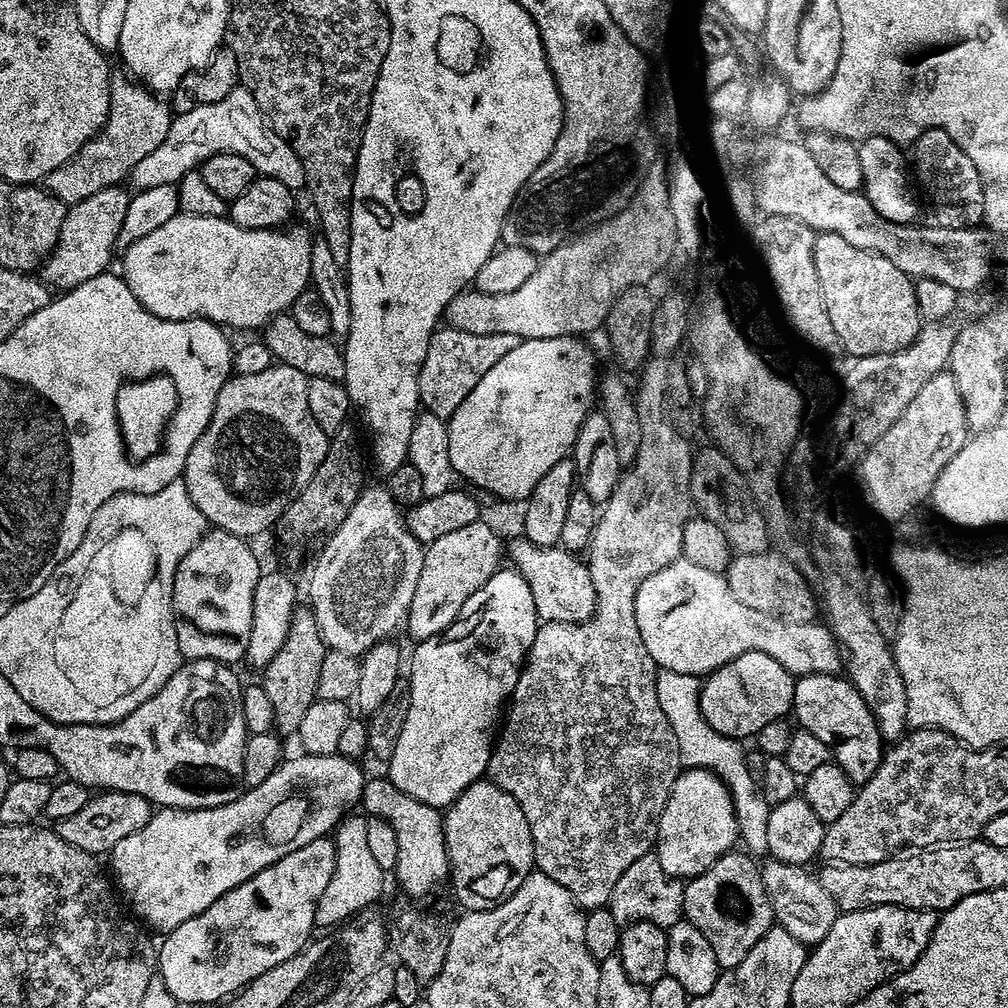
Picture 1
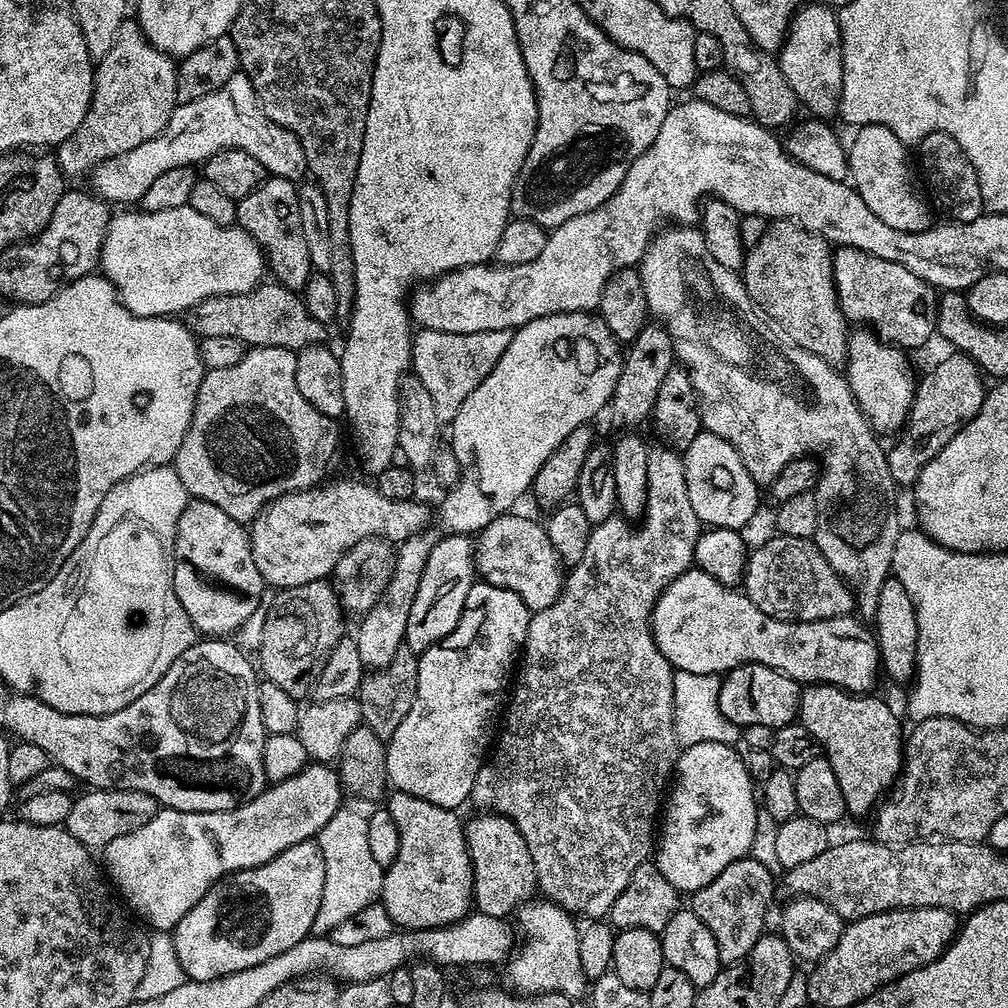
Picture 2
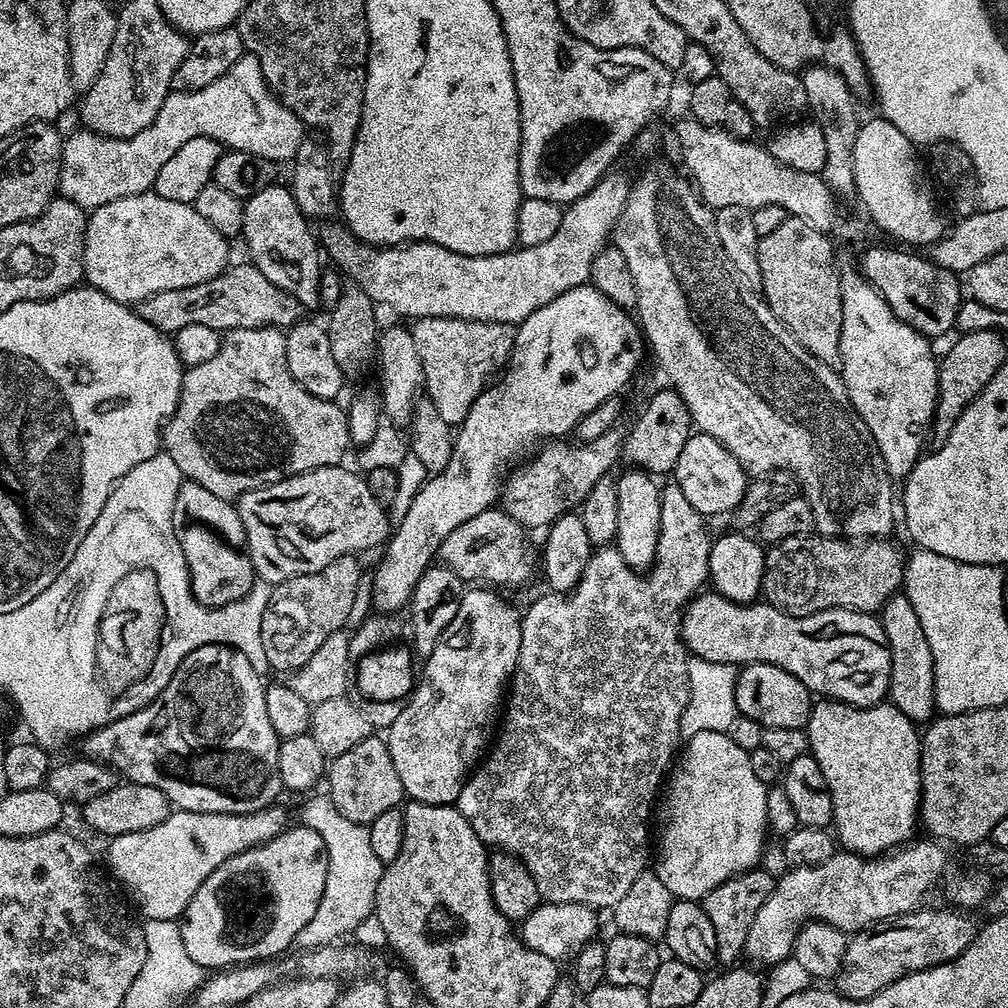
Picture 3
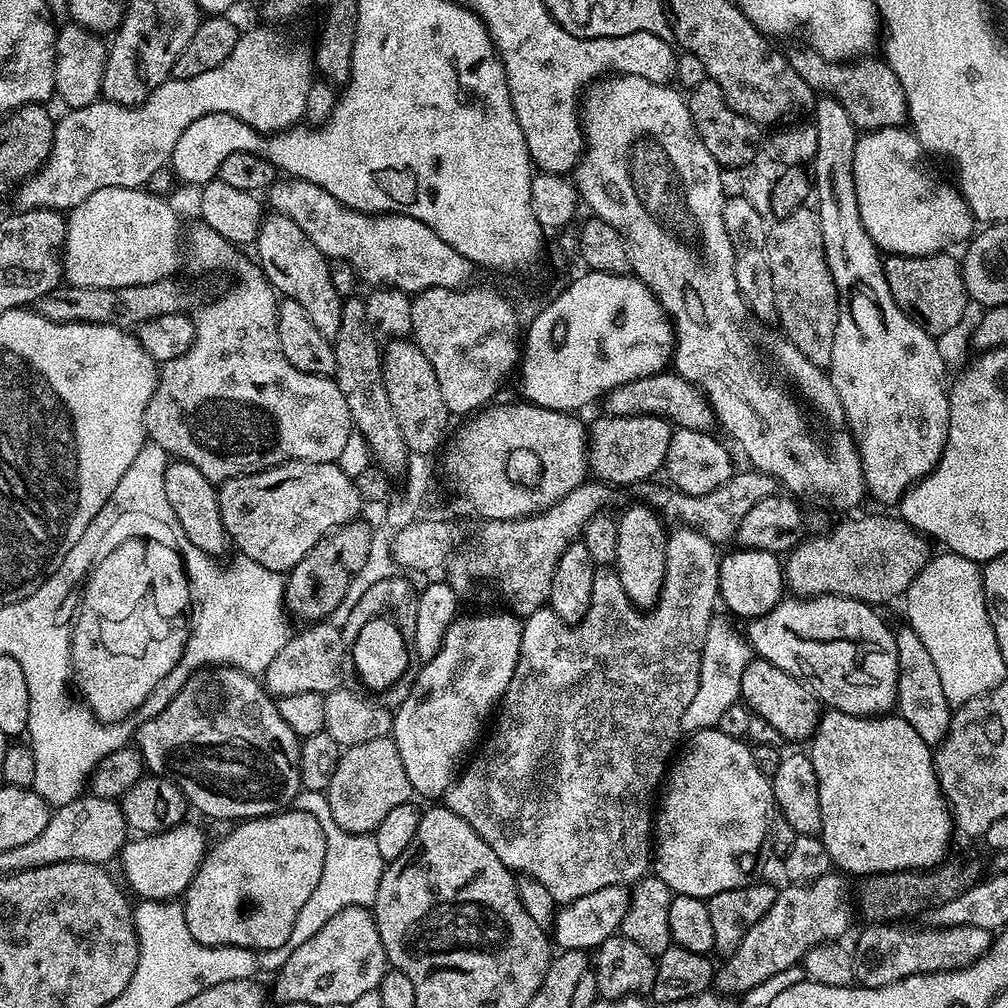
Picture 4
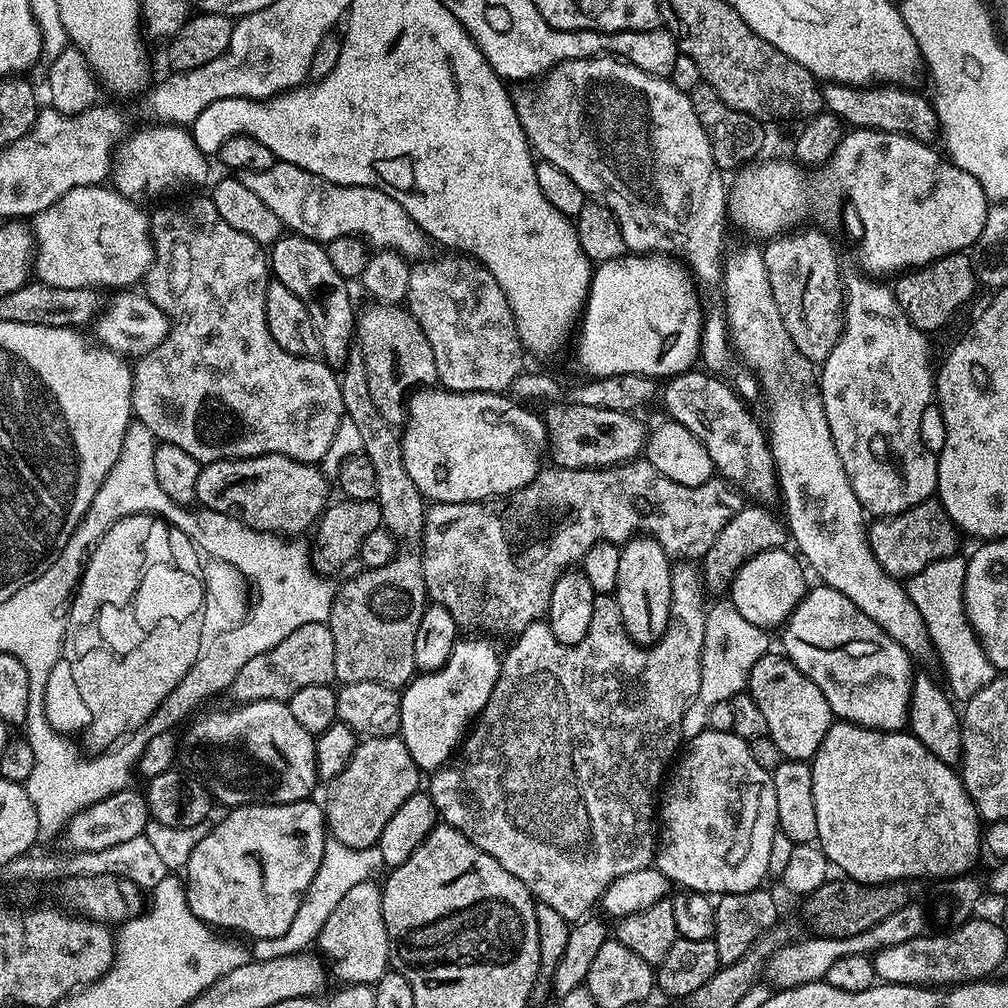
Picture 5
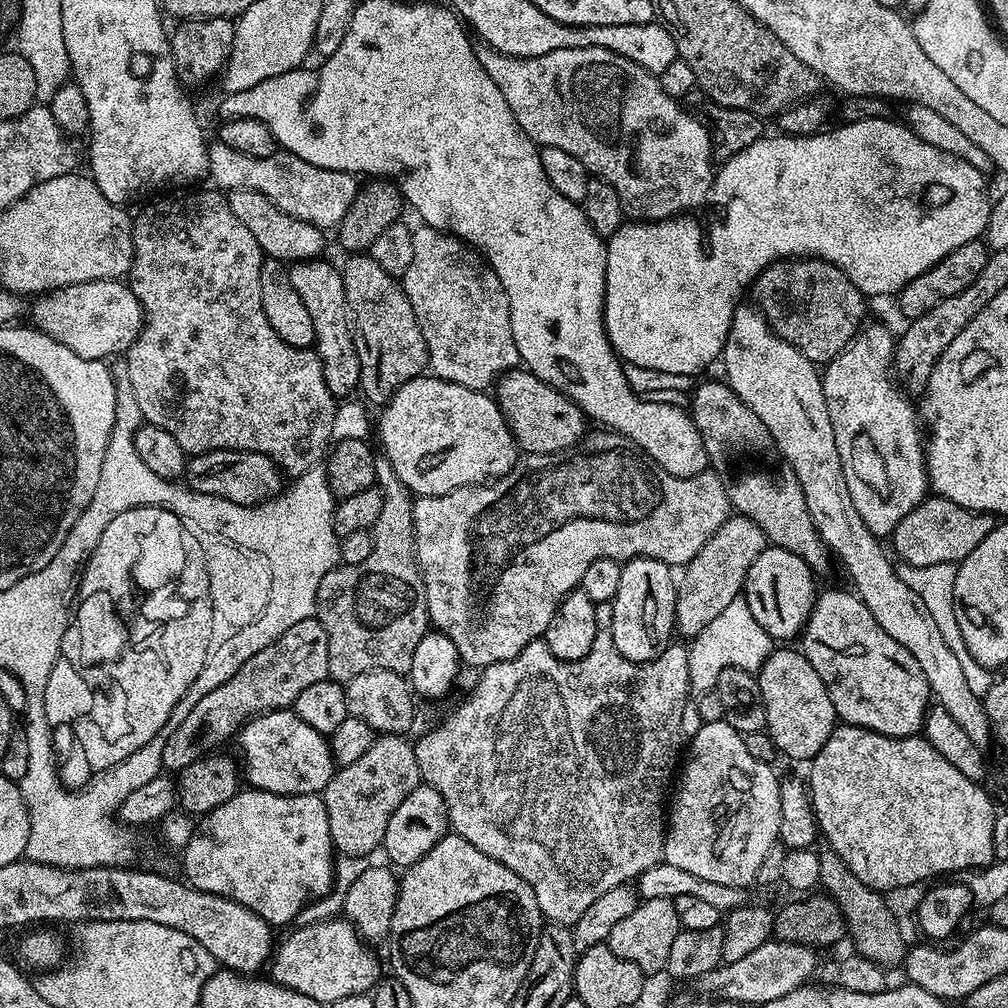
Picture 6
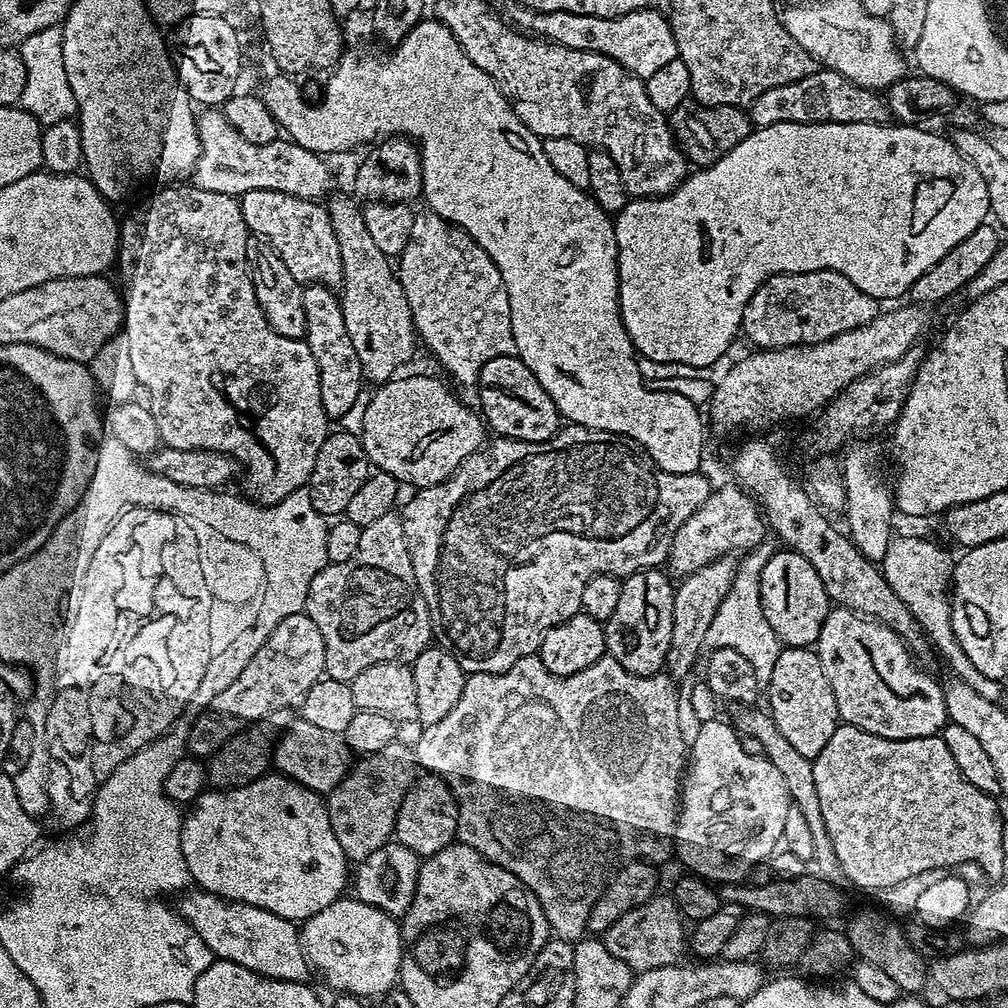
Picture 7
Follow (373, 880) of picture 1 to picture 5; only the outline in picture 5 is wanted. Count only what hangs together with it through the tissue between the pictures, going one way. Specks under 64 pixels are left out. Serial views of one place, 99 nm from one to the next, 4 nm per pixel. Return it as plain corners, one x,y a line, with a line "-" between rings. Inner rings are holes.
331,838
325,839
322,850
322,862
318,866
318,874
314,874
314,882
305,890
302,902
298,906
298,914
294,914
294,922
286,929
286,934
278,934
278,938
262,938
251,945
250,952
257,960
269,960
279,956
289,956
292,952
305,951
318,937
322,926
326,926
326,918
338,907
344,895
360,882
373,879
379,868
385,867
380,847
355,848

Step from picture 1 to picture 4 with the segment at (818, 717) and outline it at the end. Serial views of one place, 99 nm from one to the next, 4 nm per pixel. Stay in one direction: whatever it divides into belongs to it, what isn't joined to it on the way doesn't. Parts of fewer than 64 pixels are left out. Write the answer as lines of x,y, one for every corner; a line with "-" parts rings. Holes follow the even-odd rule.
828,710
821,715
820,721
816,723
816,730
810,737
811,744
810,755
814,762
814,774
818,774
818,799
822,801
822,830
819,837
824,841
826,850
830,850
833,865
841,873
847,874
849,877
867,878
879,876
882,872
911,872
935,868
937,864
941,864
946,859
950,852
948,847
952,844
952,832
954,833
952,813
949,812
948,805
944,802
944,795
936,777
933,749
926,742
922,742
922,738
918,738
918,734
914,730
914,726
910,726
910,722
906,722
899,714
851,716
845,712

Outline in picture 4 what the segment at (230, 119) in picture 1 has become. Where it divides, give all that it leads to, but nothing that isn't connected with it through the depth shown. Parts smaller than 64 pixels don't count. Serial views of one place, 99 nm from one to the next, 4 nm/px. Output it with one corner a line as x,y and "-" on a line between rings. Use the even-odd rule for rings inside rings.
252,28
241,31
238,42
231,52
230,58
226,58
226,62
222,62
222,66
218,66
214,70
205,70
202,74
197,74
194,78
186,78
185,80
167,79
162,82
162,86
154,88
145,100
136,105
135,108
128,108
124,104
115,104
103,98
95,100
90,106
82,106
81,108
73,108
65,111
64,117
56,120
56,129
54,130
54,146
48,155
48,161
41,166
39,170
28,177
15,189
17,209
26,208
54,208
57,210
71,210
76,208
82,202
86,202
86,198
90,198
90,194
94,194
98,190
106,190
107,188
144,188
151,181
152,177
161,171
160,168
169,163
172,159
172,151
174,150
174,142
178,142
178,138
182,138
182,130
186,130
186,126
190,126
190,122
195,122
197,118
202,118
206,114
230,114
234,118
238,118
242,122
246,122
254,130
258,130
261,134
275,134
283,132
286,128
299,125
306,116
306,94
310,94
310,86
314,82
314,56
311,51
308,52
300,44
287,44
286,41
280,40
280,36
276,32
271,32
268,28

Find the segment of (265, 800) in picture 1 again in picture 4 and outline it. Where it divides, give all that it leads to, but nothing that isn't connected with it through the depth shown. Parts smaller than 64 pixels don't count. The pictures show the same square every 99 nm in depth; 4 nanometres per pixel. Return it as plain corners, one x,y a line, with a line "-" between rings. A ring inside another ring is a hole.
191,822
179,824
165,832
129,839
118,855
118,863
124,871
123,883
129,889
132,887
140,900
176,900
183,897
190,886
198,866
204,861
205,851
204,832

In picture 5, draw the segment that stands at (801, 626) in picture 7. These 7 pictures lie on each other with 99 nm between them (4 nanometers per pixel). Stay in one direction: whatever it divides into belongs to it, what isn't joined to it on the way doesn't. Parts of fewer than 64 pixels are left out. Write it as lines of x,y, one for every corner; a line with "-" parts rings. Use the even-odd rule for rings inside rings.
783,546
758,553
741,566
731,583
730,603
736,607
738,614
742,614
742,618
765,630
779,629
796,609
806,591
805,565
787,550
788,548

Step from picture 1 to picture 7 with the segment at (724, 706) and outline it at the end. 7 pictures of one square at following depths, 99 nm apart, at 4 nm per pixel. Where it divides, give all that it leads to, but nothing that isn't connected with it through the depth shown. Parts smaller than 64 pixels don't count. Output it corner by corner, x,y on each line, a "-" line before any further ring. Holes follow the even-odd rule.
781,647
778,662
766,681
768,688
768,708
772,711
772,720
780,731
780,736
800,756
815,758
830,742
834,730
841,723
838,714
838,702
834,702
834,690
826,682
822,671
822,662
811,647

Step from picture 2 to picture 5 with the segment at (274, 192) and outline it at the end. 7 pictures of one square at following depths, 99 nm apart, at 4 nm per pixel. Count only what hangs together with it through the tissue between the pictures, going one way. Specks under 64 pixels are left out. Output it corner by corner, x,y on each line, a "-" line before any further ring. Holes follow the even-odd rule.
295,234
281,235
270,246
270,272
282,286
290,286
310,310
310,318
318,322
320,329
320,351
325,364
334,370
344,367
348,356
354,350
354,333
358,319
357,309
352,309
352,296
348,293
349,281
334,270
328,257
328,250
318,240

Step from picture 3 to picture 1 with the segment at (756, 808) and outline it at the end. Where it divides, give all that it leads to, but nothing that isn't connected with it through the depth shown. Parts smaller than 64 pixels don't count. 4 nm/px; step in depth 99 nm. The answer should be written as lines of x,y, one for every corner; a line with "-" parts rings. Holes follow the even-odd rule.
684,768
660,815
654,854
662,862
662,870
677,878
697,876
733,851
737,840
734,802
727,784
706,768

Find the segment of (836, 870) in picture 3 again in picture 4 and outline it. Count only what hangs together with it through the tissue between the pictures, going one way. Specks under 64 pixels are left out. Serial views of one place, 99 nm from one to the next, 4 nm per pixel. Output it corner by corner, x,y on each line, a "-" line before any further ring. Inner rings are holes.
831,871
808,884
792,882
787,885
789,888
781,887
770,910
746,930
738,950
715,969
715,987
721,993
740,998
766,978
799,965
814,946
844,938
840,936
848,932
848,904
850,908
847,882
843,875

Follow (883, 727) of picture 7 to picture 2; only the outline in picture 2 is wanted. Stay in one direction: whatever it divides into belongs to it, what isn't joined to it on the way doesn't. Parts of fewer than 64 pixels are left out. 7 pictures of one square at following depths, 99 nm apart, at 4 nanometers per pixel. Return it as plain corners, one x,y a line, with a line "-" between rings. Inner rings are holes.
693,566
656,599
652,637
677,672
727,674
743,664
765,664
801,685
833,684
846,692
868,694
880,676
880,647
855,615
825,620
779,620
766,615
743,591
719,584

